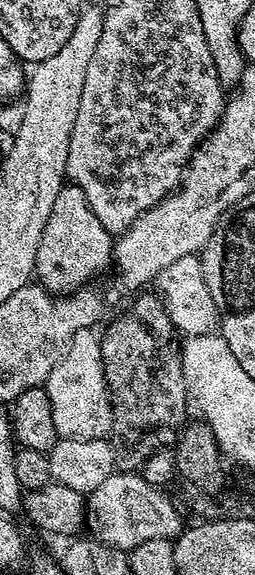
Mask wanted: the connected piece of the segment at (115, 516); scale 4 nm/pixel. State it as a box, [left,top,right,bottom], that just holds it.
[86,470,185,550]

